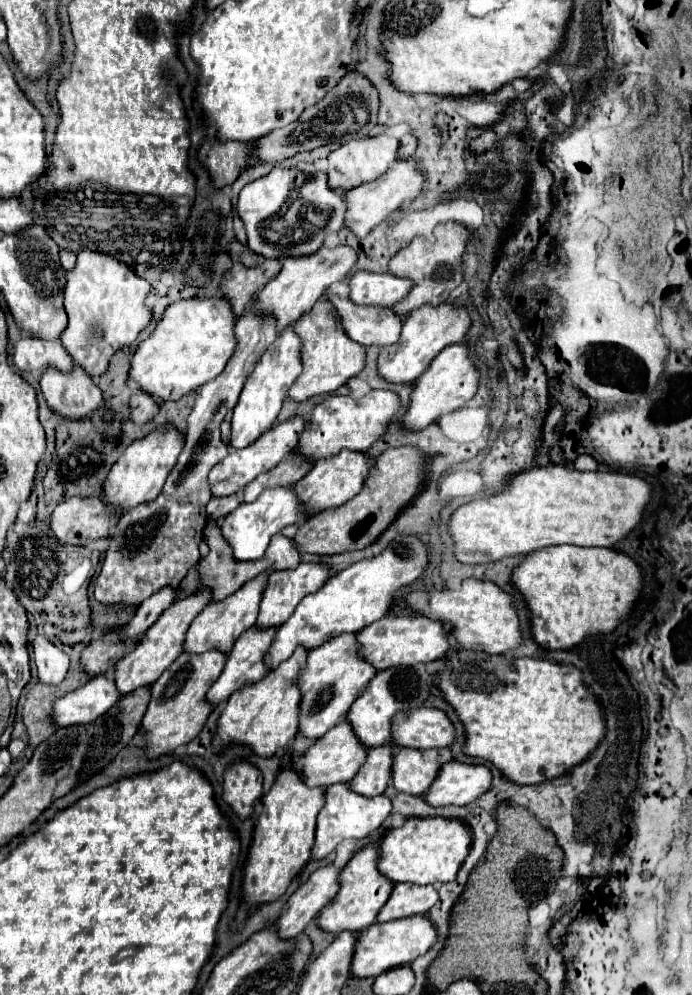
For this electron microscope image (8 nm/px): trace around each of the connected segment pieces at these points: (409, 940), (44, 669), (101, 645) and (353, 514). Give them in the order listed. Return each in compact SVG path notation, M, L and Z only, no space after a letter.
M408 916L384 924L374 922L366 930L358 932L358 942L354 946L350 972L356 978L376 978L378 974L390 968L410 964L414 958L422 956L434 942L436 942L436 932L426 916Z
M36 636L32 642L34 662L38 668L38 678L44 684L60 684L68 672L68 656L58 650L48 638Z
M106 632L102 638L92 640L80 656L80 666L82 670L94 678L98 674L108 672L110 668L114 668L114 664L126 656L128 652L132 652L134 648L134 640L120 640L120 632Z
M412 446L388 448L384 454L376 458L374 468L370 470L362 490L354 498L350 498L340 508L326 510L324 514L320 512L318 516L312 516L304 524L300 524L296 536L292 538L296 550L300 554L318 554L318 556L364 550L366 546L376 542L376 538L392 524L396 514L420 492L424 480L424 466L426 456L422 456L418 448Z

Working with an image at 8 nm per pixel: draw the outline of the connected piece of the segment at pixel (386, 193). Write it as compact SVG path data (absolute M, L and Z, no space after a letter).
M412 158L410 160L396 160L396 164L392 164L384 176L380 176L380 180L372 180L372 182L362 184L360 188L352 188L344 194L344 202L346 202L344 226L356 238L366 236L372 228L376 228L380 222L384 222L392 212L400 210L402 206L408 206L422 190L422 184L424 184L424 178Z

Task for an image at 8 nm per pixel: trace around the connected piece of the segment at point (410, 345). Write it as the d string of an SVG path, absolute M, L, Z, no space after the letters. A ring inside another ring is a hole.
M450 302L440 304L440 308L420 308L420 312L412 312L412 316L408 316L402 322L402 334L398 346L392 348L390 344L380 348L378 374L392 384L414 382L446 346L462 342L468 328L470 328L470 316L466 316L466 310L456 308Z

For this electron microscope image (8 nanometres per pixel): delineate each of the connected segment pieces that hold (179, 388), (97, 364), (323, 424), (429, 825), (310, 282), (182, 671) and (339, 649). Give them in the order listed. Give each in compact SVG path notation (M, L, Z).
M218 296L208 298L208 300L180 300L170 304L164 310L162 320L156 324L154 332L142 340L130 360L130 370L128 370L128 380L134 380L142 392L150 394L156 400L178 400L186 396L188 392L200 388L202 384L214 380L230 360L236 338L234 338L234 322L236 318L232 316L232 310L228 308L228 300L220 300Z
M94 250L78 252L76 266L66 272L64 308L68 326L60 334L60 340L74 362L78 362L92 378L104 374L112 354L132 344L148 326L152 318L148 306L150 294L152 286L136 276L128 264Z
M372 390L360 400L352 400L350 396L328 396L326 400L314 406L310 424L300 434L294 452L306 456L312 462L322 458L332 458L344 448L354 452L364 452L386 432L390 420L398 414L398 410L400 410L400 398L388 390Z
M408 818L404 826L392 828L382 836L378 870L390 882L412 882L412 884L432 884L440 886L444 882L452 882L464 856L468 854L472 838L468 836L468 828L460 824L460 820L448 818Z
M322 246L316 254L286 258L280 274L274 280L270 280L264 286L264 290L258 294L256 312L260 312L260 316L272 316L276 320L276 330L282 332L284 328L294 324L300 316L310 312L314 302L318 302L324 296L326 288L342 280L354 264L356 264L356 252L350 246L338 246L334 250Z
M208 650L206 654L188 654L182 652L172 666L150 686L150 702L140 724L140 732L146 742L148 760L156 760L162 754L170 754L174 748L188 744L196 738L206 724L206 718L212 712L212 706L206 704L206 692L220 676L226 664L226 654Z
M356 634L352 636L338 636L336 640L328 640L324 648L316 648L316 652L308 652L306 666L298 672L296 686L300 688L300 722L298 734L316 740L324 736L330 728L334 728L340 718L348 712L356 696L364 692L368 680L372 680L376 672L372 666L364 664L356 656Z

